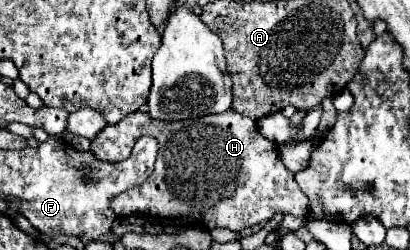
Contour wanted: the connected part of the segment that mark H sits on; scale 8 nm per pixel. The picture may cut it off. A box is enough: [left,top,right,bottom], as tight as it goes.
[91,110,307,230]

